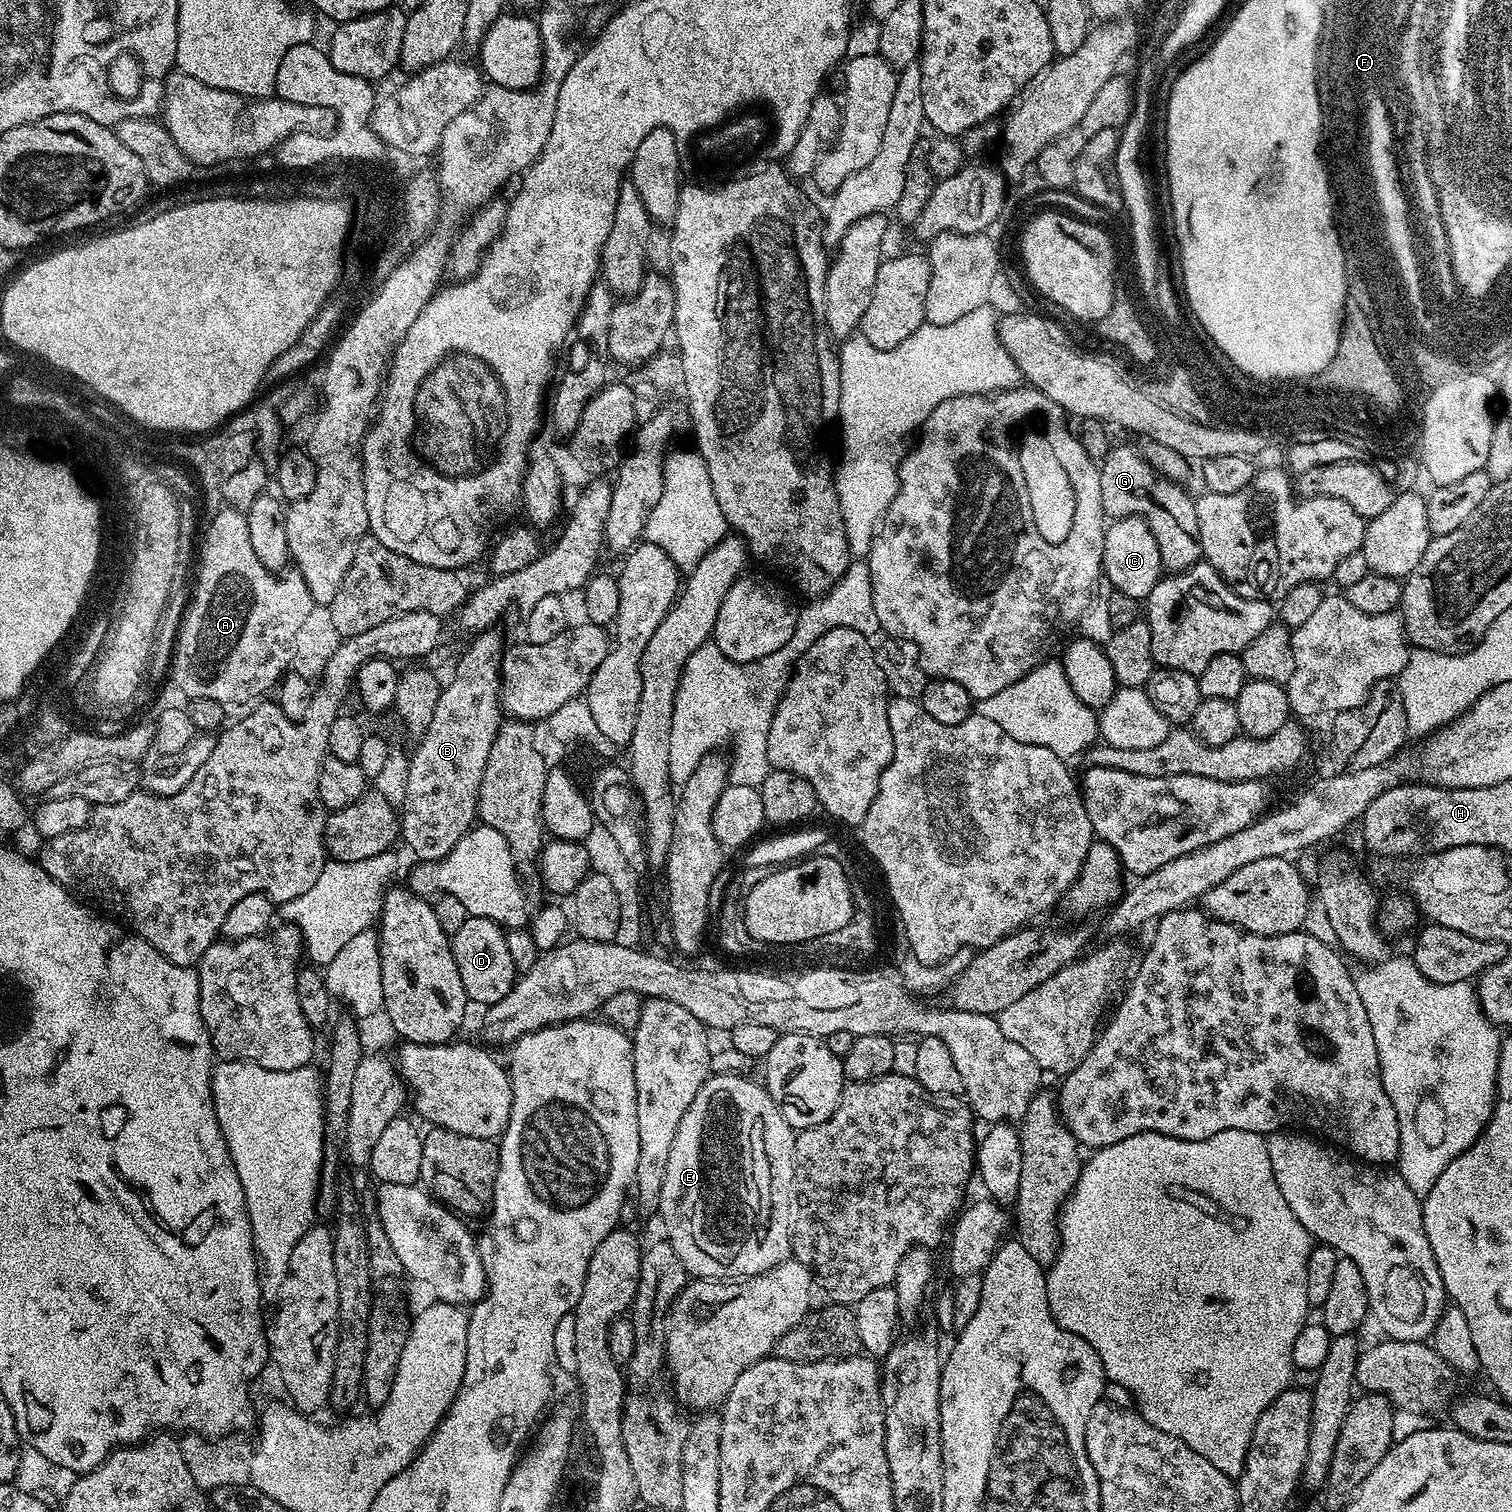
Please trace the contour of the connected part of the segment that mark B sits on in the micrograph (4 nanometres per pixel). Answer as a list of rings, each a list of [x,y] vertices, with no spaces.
[[[496,630],[478,632],[469,639],[472,641],[453,670],[452,681],[443,685],[438,706],[434,706],[434,718],[430,718],[430,726],[426,726],[423,736],[419,737],[417,744],[420,745],[416,753],[411,753],[409,777],[402,790],[404,812],[402,808],[398,816],[398,832],[402,840],[408,843],[409,850],[416,855],[417,861],[438,860],[448,855],[477,819],[476,798],[480,792],[480,782],[492,753],[496,732],[502,723],[501,664],[506,641],[498,633]]]

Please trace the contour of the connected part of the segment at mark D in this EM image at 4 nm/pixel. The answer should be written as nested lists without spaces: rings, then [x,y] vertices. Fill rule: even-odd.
[[[469,916],[466,922],[452,937],[452,953],[462,977],[462,986],[473,1005],[487,1006],[502,1002],[506,994],[516,984],[518,973],[514,961],[510,959],[510,950],[506,947],[506,931],[490,918]]]

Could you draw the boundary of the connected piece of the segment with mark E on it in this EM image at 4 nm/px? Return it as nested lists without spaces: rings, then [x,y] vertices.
[[[709,1075],[704,1085],[694,1094],[694,1102],[690,1102],[690,1110],[682,1114],[682,1122],[678,1122],[678,1134],[674,1134],[674,1146],[670,1146],[670,1162],[666,1166],[666,1178],[662,1182],[660,1207],[658,1216],[664,1219],[664,1232],[668,1244],[674,1246],[674,1254],[682,1258],[682,1266],[686,1266],[689,1277],[711,1278],[747,1278],[757,1276],[792,1256],[792,1213],[794,1211],[794,1185],[796,1183],[796,1167],[794,1166],[794,1146],[796,1144],[768,1144],[764,1138],[764,1120],[750,1118],[756,1116],[760,1104],[769,1104],[768,1089],[763,1083],[747,1080],[744,1076]]]

